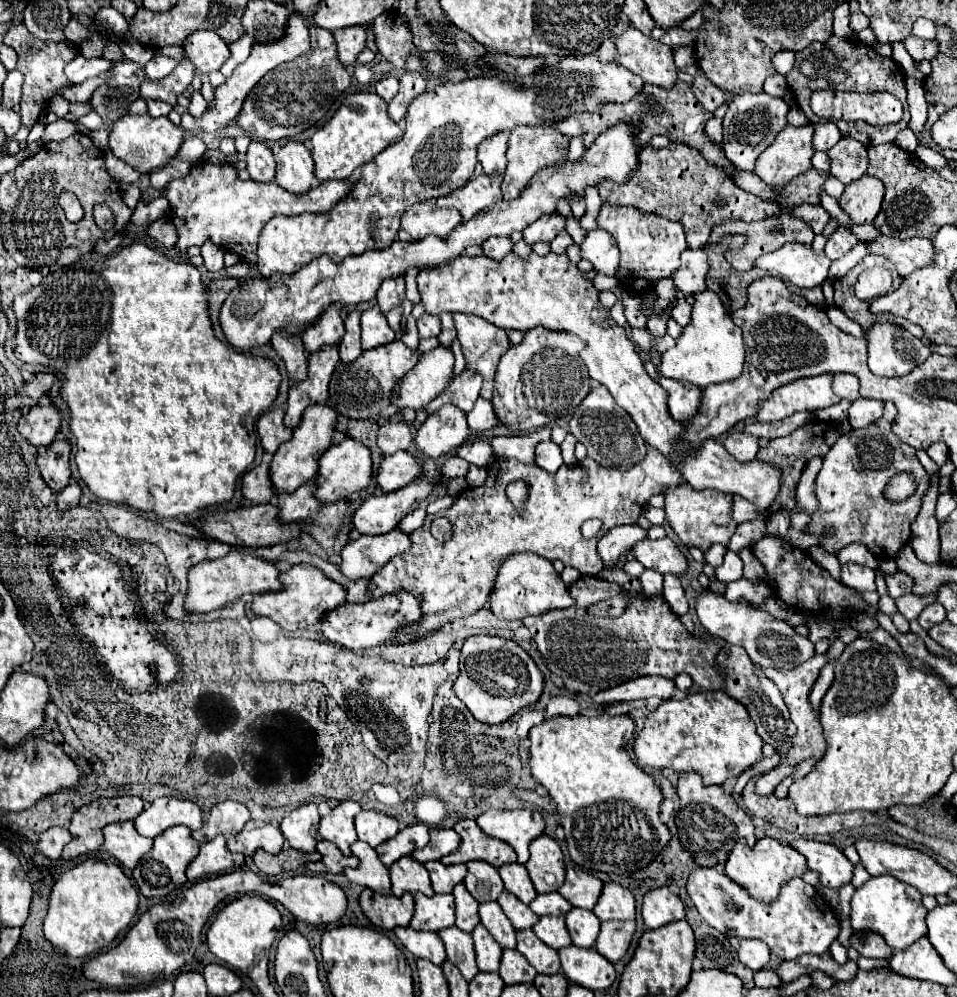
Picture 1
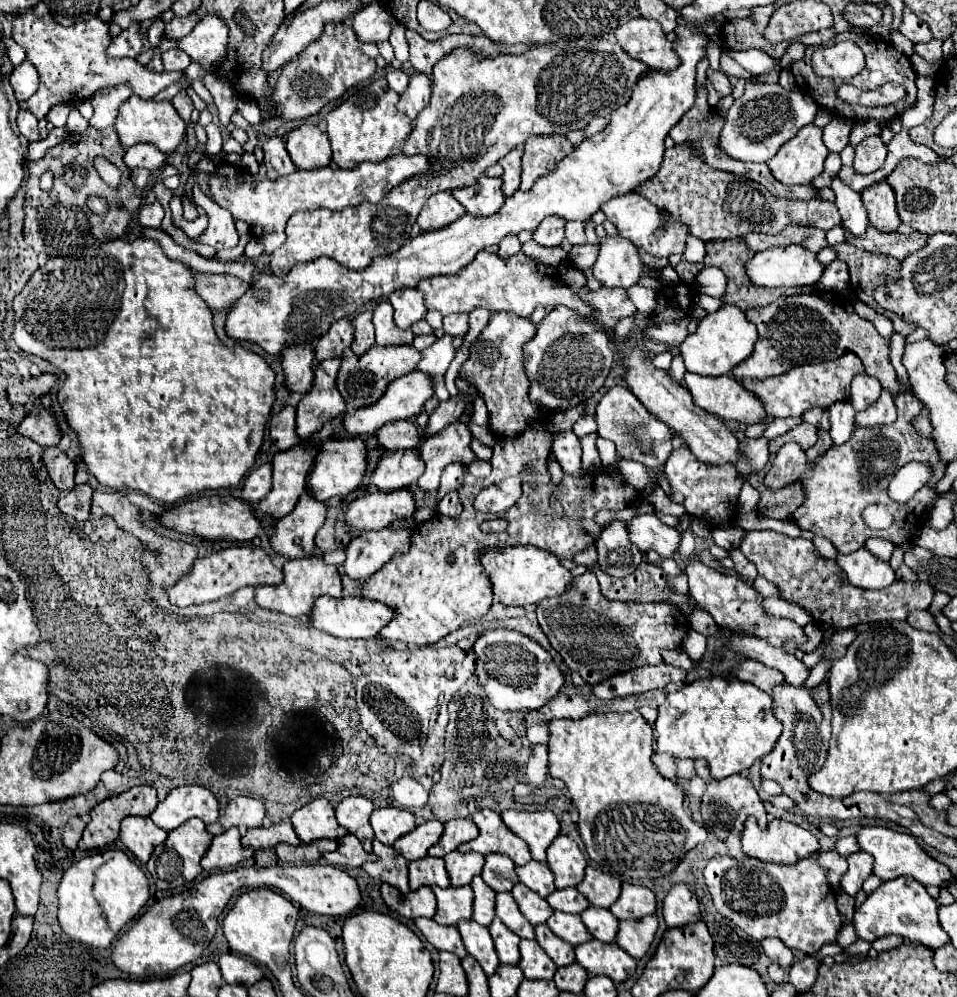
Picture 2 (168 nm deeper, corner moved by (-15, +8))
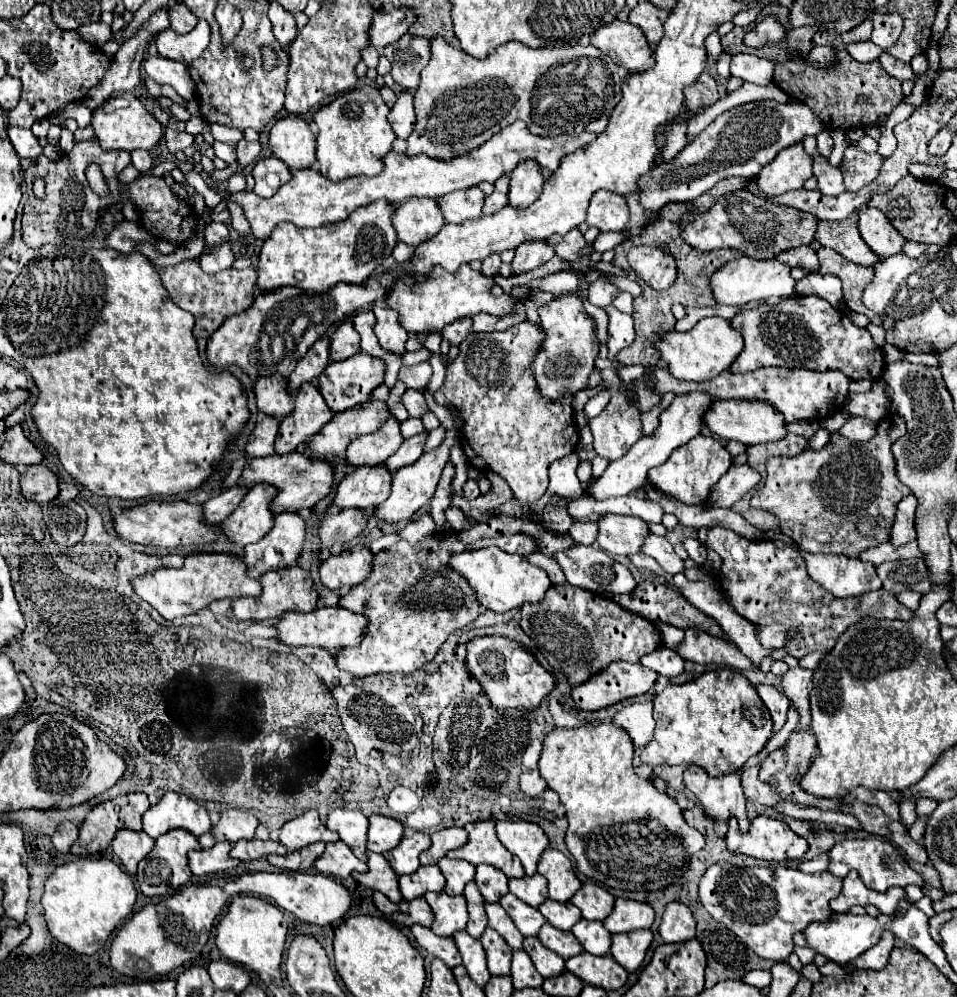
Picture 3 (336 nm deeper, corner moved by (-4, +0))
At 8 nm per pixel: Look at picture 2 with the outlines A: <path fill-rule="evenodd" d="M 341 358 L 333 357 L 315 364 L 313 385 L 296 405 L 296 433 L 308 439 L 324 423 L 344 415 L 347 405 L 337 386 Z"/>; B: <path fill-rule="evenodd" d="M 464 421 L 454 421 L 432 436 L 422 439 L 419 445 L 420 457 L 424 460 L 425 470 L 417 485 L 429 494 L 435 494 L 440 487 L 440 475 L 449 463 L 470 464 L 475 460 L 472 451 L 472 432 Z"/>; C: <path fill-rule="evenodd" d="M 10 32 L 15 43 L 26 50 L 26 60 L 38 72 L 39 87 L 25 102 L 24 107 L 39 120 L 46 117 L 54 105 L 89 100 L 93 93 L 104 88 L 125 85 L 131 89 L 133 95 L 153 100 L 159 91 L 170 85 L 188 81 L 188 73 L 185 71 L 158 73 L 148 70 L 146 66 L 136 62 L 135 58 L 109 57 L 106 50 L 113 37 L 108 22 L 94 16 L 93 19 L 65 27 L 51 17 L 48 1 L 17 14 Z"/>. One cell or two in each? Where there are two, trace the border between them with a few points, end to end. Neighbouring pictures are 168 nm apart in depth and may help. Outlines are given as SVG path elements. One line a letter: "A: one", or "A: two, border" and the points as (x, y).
A: one
B: one
C: one

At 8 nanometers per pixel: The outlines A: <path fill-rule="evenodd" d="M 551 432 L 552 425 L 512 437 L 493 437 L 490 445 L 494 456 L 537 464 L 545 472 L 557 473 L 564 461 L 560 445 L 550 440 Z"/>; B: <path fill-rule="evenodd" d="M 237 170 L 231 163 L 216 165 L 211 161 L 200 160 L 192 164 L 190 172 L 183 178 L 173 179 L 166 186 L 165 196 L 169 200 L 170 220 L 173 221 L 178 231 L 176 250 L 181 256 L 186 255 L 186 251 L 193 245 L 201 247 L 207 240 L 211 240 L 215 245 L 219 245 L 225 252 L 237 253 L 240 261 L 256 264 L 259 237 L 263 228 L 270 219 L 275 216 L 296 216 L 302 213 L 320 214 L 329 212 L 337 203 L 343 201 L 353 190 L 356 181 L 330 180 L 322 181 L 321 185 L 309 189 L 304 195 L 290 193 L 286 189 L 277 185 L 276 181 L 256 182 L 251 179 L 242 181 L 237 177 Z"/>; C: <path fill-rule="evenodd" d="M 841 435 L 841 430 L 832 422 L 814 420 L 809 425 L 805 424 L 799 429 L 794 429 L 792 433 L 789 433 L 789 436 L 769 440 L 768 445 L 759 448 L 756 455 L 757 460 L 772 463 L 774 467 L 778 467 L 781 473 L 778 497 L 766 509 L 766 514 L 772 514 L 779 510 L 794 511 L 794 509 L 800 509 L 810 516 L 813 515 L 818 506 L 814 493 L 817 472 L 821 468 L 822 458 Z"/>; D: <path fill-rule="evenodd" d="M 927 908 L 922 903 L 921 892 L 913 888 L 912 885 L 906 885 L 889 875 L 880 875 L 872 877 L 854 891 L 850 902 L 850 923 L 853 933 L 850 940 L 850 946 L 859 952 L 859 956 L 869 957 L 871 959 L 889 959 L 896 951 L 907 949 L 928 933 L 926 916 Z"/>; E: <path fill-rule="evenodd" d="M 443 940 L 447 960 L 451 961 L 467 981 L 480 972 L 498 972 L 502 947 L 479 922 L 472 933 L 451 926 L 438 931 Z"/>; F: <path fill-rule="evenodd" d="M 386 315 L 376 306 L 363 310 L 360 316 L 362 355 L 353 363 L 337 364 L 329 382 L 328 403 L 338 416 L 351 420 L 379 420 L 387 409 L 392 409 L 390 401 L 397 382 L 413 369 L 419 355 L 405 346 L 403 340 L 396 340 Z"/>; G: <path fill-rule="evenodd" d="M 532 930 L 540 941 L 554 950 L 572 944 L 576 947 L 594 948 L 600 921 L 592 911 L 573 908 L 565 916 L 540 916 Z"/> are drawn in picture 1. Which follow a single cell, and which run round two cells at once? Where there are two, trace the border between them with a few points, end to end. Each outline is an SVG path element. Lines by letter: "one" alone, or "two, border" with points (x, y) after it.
A: two, border (549, 440), (543, 440), (535, 448), (533, 454), (534, 463)
B: one
C: two, border (822, 457), (815, 455), (802, 469), (795, 488), (797, 508)
D: two, border (854, 932), (876, 932), (894, 951)
E: two, border (470, 933), (476, 965), (480, 971)
F: two, border (395, 340), (379, 346), (364, 350)
G: two, border (564, 916), (565, 926), (572, 943)

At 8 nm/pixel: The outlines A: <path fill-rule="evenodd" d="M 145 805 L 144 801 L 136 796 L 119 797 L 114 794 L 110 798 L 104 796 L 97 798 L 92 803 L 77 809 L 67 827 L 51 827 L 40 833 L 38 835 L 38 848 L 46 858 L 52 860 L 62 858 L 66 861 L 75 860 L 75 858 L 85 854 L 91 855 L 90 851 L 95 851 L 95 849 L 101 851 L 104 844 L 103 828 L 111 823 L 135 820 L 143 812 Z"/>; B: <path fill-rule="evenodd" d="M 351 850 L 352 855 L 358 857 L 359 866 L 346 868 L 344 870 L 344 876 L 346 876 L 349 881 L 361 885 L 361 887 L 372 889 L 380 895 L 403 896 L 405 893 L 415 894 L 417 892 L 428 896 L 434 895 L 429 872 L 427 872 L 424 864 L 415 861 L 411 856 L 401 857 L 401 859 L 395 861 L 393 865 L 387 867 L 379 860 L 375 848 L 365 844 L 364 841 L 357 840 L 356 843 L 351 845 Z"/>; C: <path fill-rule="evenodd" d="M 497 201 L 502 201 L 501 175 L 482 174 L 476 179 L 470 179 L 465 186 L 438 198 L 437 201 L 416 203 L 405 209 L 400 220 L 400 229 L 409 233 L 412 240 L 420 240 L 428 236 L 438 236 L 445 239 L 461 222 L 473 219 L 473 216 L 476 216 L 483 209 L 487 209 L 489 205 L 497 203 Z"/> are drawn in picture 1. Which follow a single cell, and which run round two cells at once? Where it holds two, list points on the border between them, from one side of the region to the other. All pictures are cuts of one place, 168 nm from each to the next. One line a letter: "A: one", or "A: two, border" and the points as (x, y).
A: two, border (67, 827), (71, 840), (62, 849), (62, 857)
B: two, border (388, 867), (390, 881), (392, 894)
C: two, border (437, 201), (436, 203), (439, 206), (454, 208), (460, 214), (463, 221)

